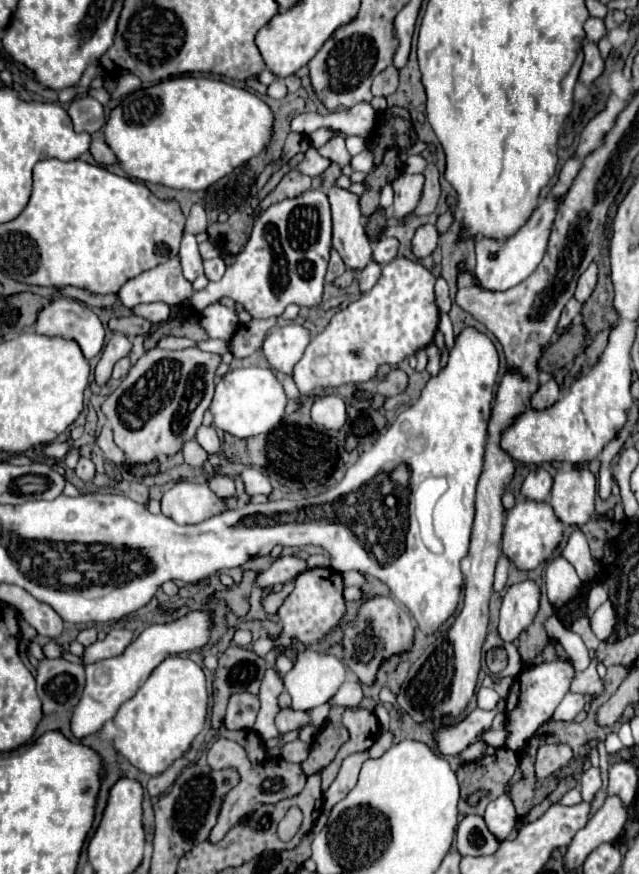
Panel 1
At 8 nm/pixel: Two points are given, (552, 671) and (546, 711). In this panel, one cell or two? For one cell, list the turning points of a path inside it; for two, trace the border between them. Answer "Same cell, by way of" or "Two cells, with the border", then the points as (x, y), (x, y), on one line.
Same cell, by way of (549, 691)

